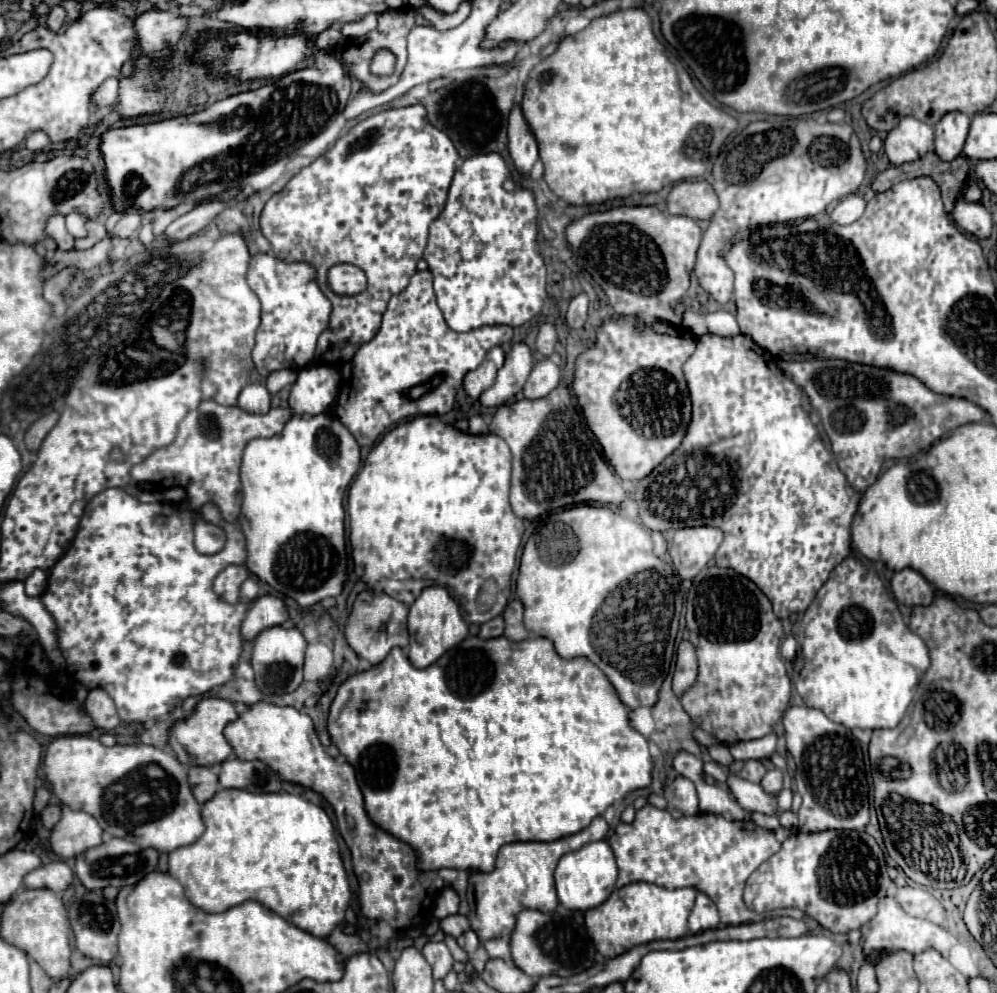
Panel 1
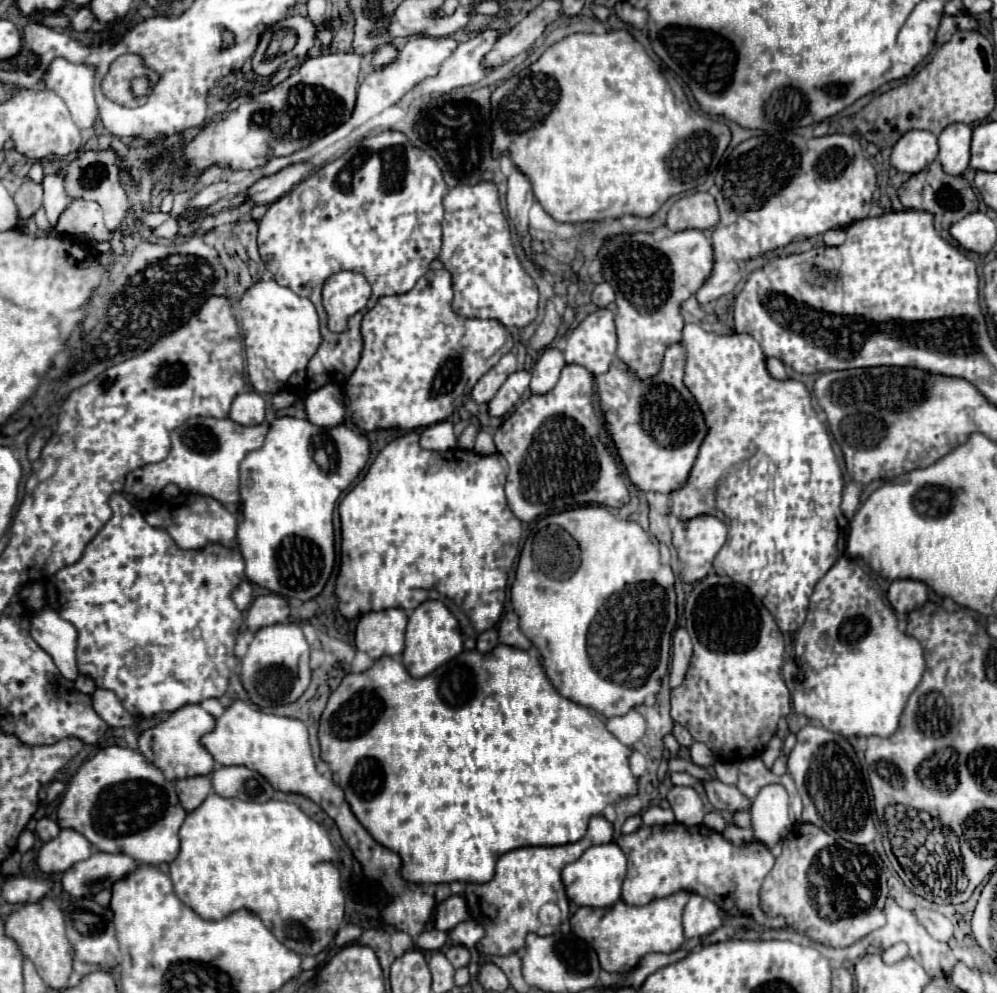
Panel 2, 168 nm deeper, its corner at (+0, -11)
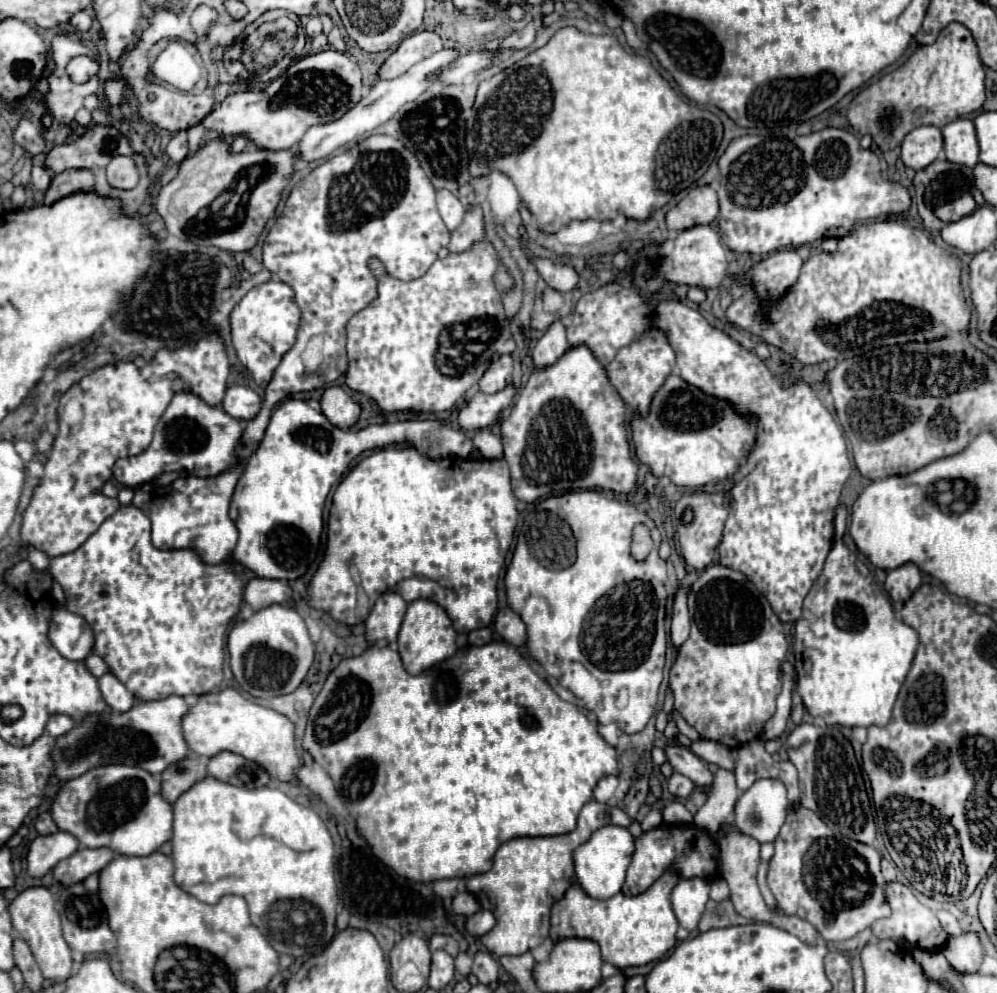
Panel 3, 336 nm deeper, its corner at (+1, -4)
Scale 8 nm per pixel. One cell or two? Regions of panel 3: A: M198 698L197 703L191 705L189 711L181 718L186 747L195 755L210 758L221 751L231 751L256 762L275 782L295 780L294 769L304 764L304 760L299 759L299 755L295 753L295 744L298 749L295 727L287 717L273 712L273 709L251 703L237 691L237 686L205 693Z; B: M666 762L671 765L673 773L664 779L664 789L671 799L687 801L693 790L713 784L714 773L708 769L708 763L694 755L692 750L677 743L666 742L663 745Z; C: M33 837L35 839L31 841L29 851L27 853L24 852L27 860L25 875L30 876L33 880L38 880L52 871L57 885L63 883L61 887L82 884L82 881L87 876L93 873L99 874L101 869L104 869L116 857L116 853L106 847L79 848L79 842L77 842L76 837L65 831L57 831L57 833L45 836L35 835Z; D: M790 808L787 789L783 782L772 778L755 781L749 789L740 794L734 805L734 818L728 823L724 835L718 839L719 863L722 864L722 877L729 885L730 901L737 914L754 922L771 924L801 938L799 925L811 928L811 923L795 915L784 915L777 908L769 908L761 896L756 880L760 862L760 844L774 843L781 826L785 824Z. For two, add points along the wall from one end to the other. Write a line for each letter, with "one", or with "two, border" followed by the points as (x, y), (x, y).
A: one
B: two, border (673, 772), (676, 771), (686, 776), (697, 787)
C: two, border (78, 847), (69, 856), (60, 860), (52, 870)
D: two, border (731, 822), (743, 835), (751, 836), (759, 844)

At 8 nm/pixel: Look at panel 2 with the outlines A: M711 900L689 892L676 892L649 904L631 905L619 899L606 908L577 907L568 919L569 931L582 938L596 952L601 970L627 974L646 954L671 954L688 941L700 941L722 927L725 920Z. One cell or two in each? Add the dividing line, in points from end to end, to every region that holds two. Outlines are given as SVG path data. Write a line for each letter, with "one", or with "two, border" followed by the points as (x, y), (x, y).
A: two, border (690, 893), (682, 913), (682, 929), (688, 940)

